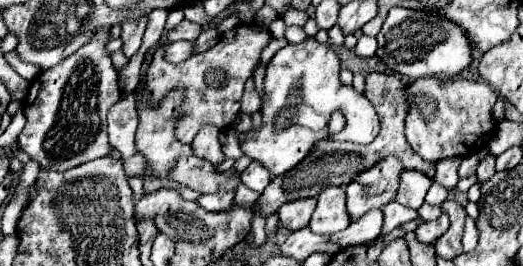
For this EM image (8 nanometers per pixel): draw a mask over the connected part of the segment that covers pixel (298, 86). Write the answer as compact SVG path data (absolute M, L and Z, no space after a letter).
M307 38L301 44L287 44L267 64L265 96L263 96L263 104L261 104L265 128L261 128L259 132L249 132L247 142L243 142L241 148L251 160L257 160L265 168L269 168L271 176L285 174L287 170L297 166L297 162L301 162L311 152L315 142L319 142L323 138L331 138L327 132L327 124L329 124L331 114L337 110L341 110L341 114L345 116L345 128L341 134L335 134L335 140L349 140L349 142L357 142L357 144L369 144L375 140L375 136L379 134L377 112L375 112L373 104L367 100L367 96L359 94L353 86L341 84L339 58L333 52L333 48L317 44L313 38Z

